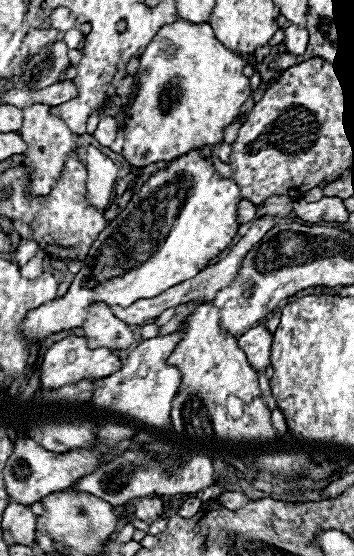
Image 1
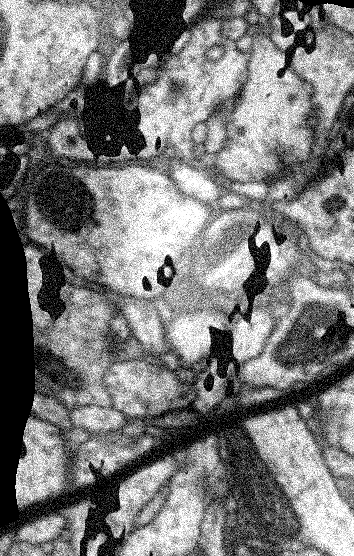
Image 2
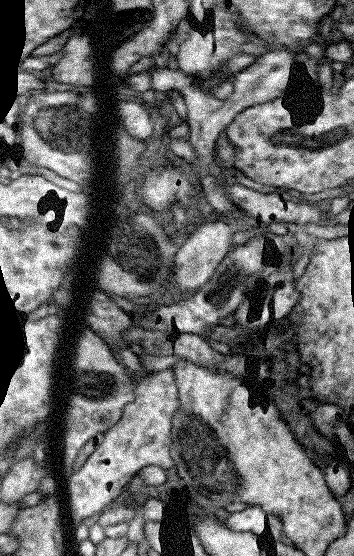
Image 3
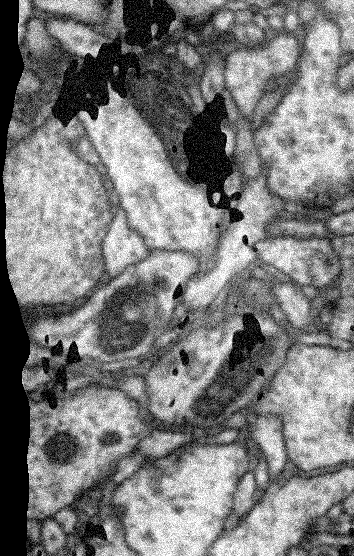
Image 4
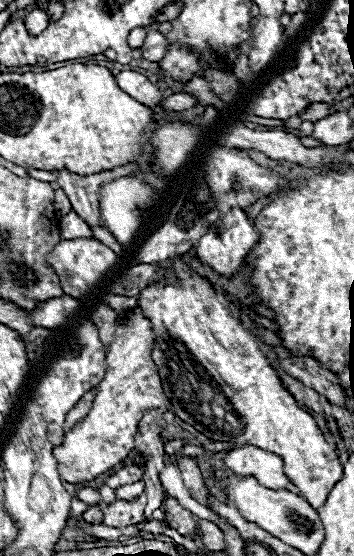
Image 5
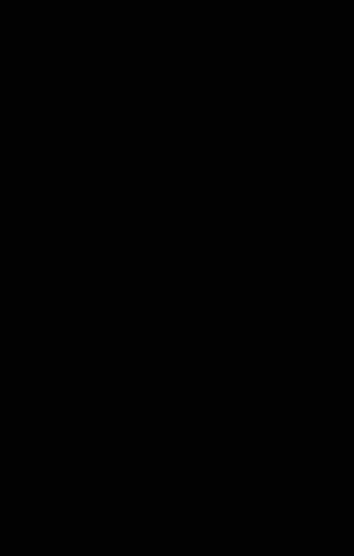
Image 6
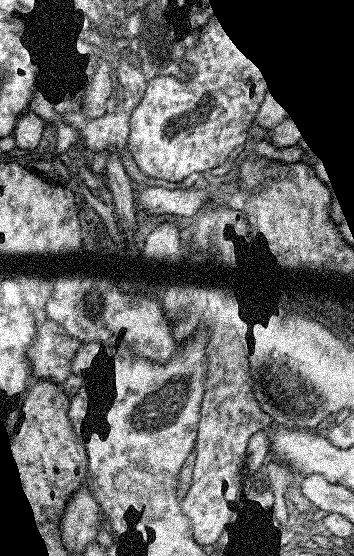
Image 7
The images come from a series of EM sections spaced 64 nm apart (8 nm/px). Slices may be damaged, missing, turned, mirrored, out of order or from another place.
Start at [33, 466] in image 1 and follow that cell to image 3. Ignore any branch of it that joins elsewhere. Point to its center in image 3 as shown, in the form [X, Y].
[22, 478]

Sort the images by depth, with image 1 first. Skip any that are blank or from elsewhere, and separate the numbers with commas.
1, 4, 2, 5, 3, 7

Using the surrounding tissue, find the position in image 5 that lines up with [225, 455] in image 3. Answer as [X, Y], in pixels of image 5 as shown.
[216, 391]

